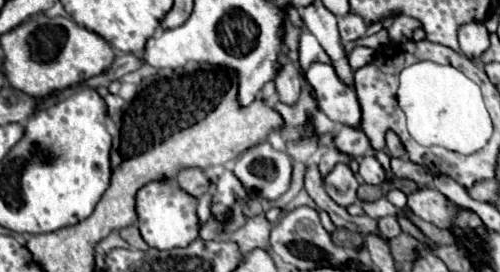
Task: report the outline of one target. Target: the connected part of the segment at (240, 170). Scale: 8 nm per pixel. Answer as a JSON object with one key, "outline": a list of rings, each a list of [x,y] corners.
{"outline":[[[263,142],[241,154],[233,172],[249,186],[249,190],[255,190],[257,196],[275,200],[291,184],[292,165],[288,156],[277,152],[269,142]]]}

